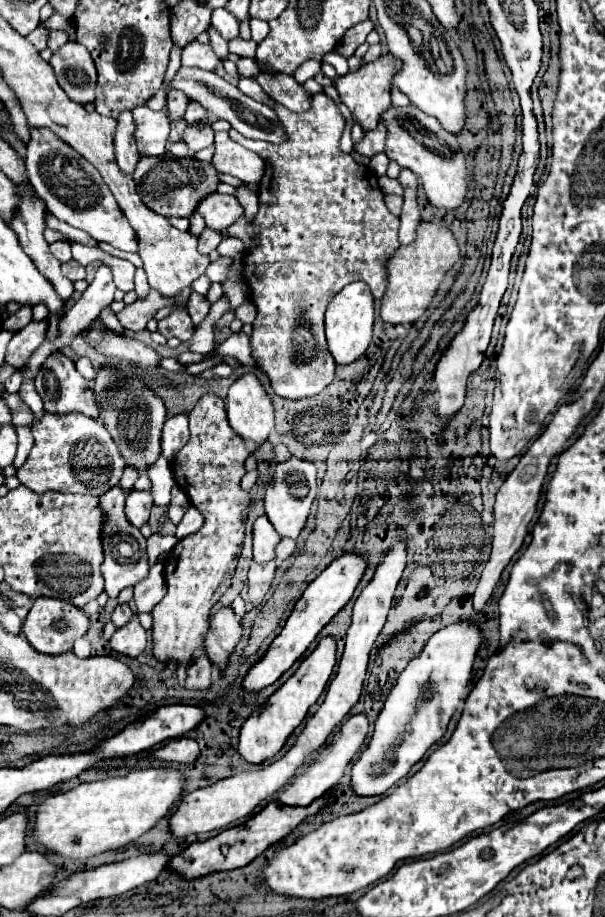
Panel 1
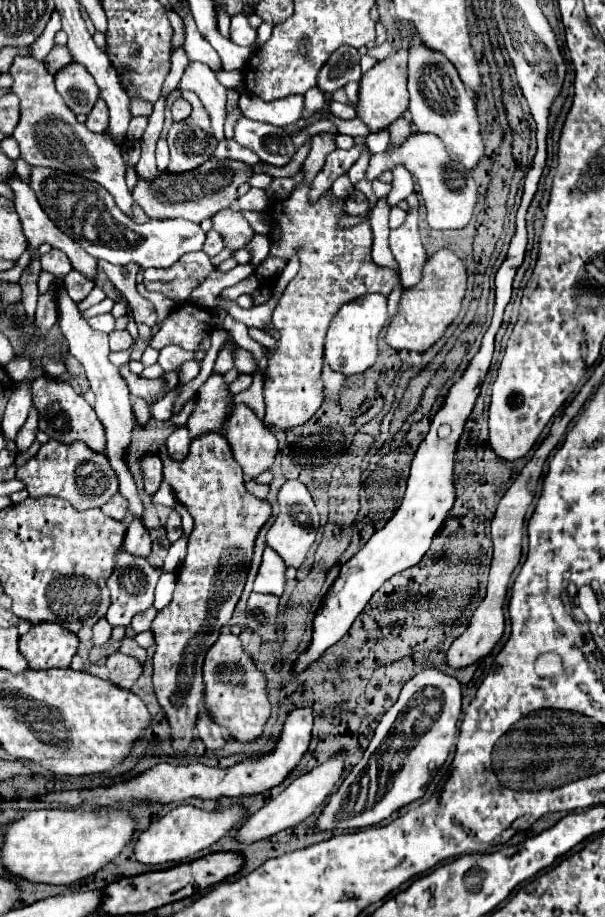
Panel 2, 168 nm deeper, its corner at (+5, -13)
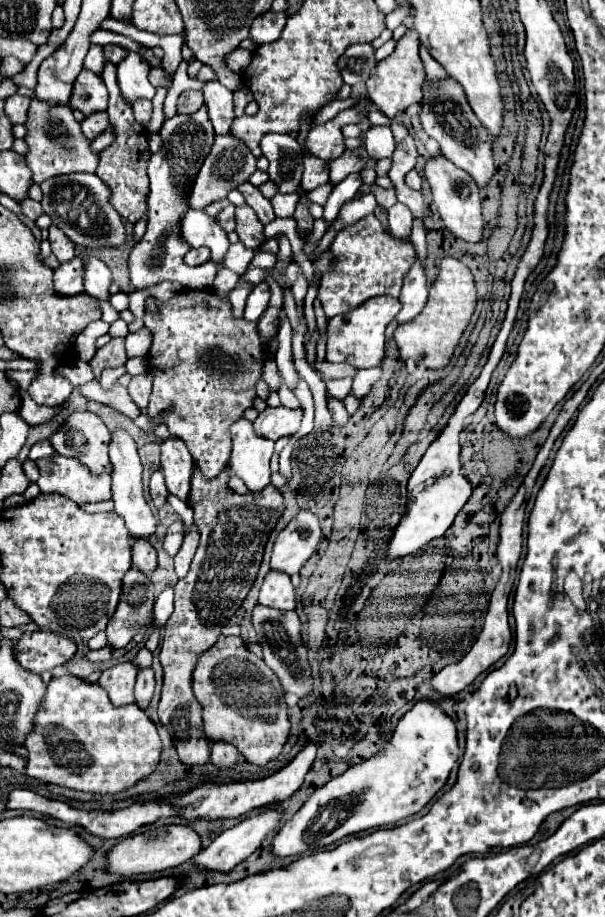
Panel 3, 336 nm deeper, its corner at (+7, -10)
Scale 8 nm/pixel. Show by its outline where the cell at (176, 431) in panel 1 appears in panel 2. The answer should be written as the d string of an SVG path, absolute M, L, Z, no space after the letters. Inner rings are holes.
M178 427L166 441L168 455L176 461L182 461L188 455L188 447L190 447L190 435L186 427Z

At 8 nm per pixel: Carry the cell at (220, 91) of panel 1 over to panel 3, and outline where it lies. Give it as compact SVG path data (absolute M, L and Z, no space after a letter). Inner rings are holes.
M266 134L262 138L262 154L270 160L268 176L280 194L300 190L304 172L304 154L300 144L290 134Z

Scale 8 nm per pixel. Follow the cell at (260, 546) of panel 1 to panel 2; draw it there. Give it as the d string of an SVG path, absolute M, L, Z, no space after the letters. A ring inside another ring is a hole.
M266 545L258 575L254 579L254 591L256 593L272 593L272 595L280 597L284 591L284 583L286 583L284 571L286 571L284 561L280 561L280 557L276 557L276 551Z

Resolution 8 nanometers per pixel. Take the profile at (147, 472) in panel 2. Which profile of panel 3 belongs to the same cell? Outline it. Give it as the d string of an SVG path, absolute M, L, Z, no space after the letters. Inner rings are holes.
M162 470L154 472L152 478L150 478L150 496L152 496L152 502L154 502L154 506L156 506L158 510L166 504L168 488L166 488L166 484L164 484L164 474L162 474Z

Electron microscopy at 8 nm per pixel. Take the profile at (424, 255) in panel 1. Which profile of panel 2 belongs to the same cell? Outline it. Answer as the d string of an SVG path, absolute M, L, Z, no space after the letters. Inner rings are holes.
M438 249L426 259L420 283L402 289L398 311L390 319L390 325L386 327L386 343L398 351L400 349L418 353L426 351L430 345L438 341L438 337L442 337L446 327L458 315L464 291L466 291L464 263L450 249Z

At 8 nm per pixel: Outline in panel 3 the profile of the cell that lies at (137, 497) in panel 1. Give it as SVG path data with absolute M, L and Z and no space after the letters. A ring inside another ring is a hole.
M148 540L146 542L134 542L134 546L132 546L132 566L138 568L144 574L150 574L150 572L156 570L156 566L158 566L156 550Z

